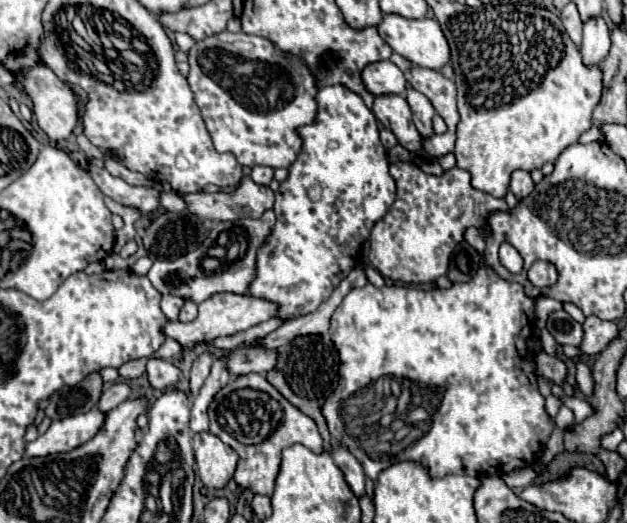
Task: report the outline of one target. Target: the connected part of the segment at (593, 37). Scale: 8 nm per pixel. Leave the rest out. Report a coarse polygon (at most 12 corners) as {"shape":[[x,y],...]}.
{"shape":[[604,18],[584,22],[584,64],[602,64],[610,50]]}

